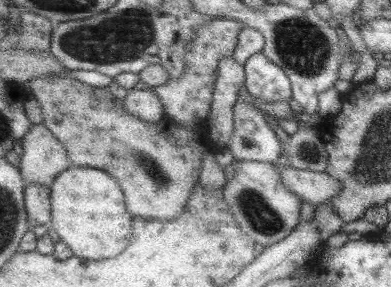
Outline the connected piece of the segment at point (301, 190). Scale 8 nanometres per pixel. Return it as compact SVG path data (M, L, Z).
M291 166L282 170L282 179L289 191L293 191L293 194L303 202L316 206L335 198L341 192L337 179L331 179L324 172L302 170Z

